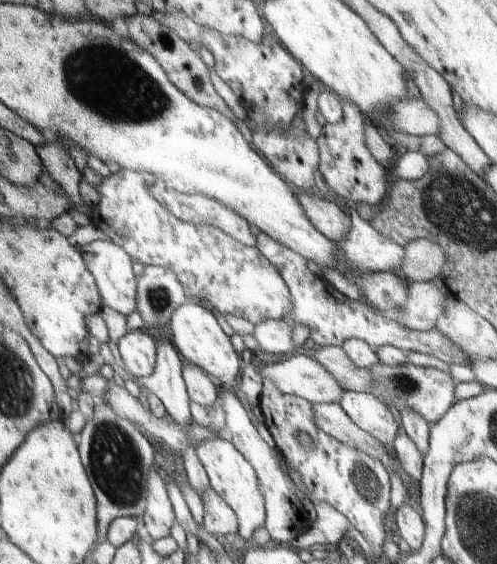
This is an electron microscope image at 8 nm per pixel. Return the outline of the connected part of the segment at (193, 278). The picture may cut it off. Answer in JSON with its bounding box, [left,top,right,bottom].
[93,168,293,325]

